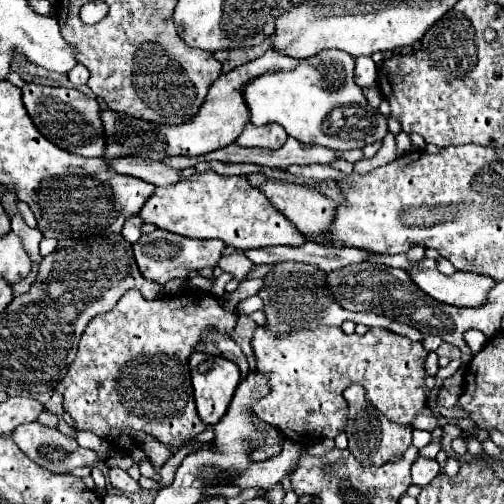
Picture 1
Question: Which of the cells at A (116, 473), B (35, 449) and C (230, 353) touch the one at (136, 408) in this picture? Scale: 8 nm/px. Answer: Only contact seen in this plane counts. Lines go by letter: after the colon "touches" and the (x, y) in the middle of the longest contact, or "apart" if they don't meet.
A: apart
B: touches (116, 446)
C: touches (209, 333)

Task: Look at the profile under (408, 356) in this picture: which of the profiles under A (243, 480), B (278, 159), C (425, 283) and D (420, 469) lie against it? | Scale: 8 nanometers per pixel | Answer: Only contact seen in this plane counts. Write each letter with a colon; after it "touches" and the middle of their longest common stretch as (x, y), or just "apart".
A: touches (296, 442)
B: apart
C: apart
D: apart

